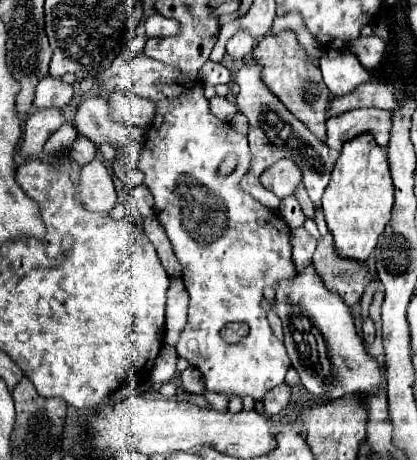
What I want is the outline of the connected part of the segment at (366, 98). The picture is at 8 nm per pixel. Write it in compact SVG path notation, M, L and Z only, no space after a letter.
M368 81L342 97L334 97L328 105L328 111L330 115L340 115L358 107L394 109L394 105L396 105L396 91L392 85L382 81Z

